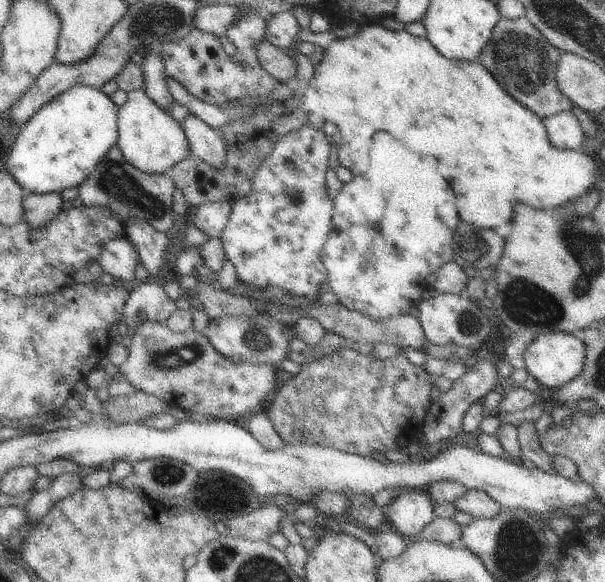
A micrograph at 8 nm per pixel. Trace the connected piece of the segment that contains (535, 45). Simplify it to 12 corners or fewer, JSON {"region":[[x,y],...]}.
{"region":[[525,16],[501,17],[477,61],[543,120],[572,100],[561,53]]}

